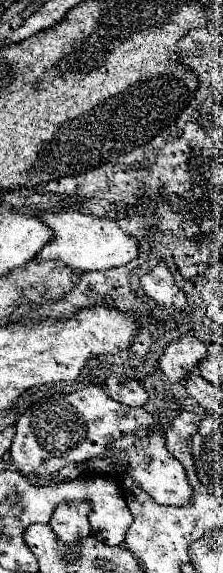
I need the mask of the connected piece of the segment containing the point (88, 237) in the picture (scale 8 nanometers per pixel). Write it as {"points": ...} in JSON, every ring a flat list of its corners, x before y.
{"points":[[75,211,41,213,39,219,53,231,53,237,35,255,35,261,61,261,61,265,75,271,103,271,129,263,137,257,137,241,127,235,113,219,97,219]]}

